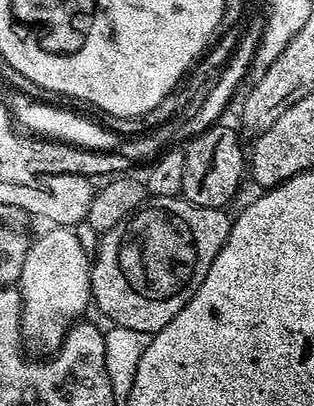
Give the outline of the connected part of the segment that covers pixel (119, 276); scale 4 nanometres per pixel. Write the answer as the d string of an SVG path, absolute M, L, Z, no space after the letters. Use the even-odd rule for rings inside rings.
M153 196L140 205L131 216L118 226L100 236L99 248L91 261L92 298L95 307L100 307L104 316L112 319L115 326L126 326L126 330L142 330L154 334L166 326L194 298L198 286L206 278L206 270L218 258L218 250L228 240L233 217L222 208L194 206L180 196Z

